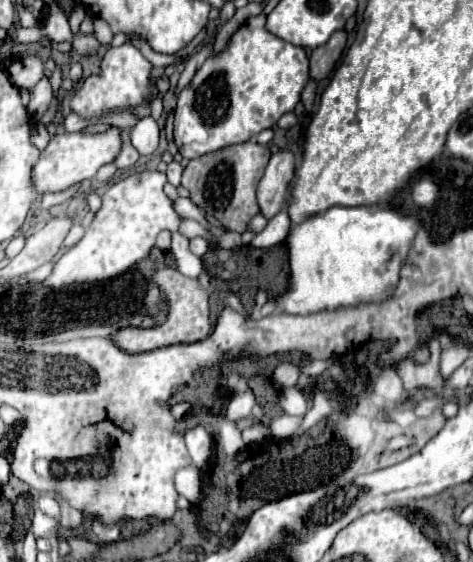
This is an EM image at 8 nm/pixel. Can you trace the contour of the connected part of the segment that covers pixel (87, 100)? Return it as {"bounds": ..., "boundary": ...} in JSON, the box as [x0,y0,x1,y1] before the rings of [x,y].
{"bounds":[70,45,152,119],"boundary":[[[134,45],[110,47],[104,55],[100,69],[102,69],[100,75],[86,77],[82,81],[82,87],[72,97],[70,107],[74,113],[88,119],[96,119],[108,111],[132,111],[138,119],[150,115],[150,103],[146,101],[146,97],[152,91],[152,83],[150,83],[152,63],[144,59]]]}

